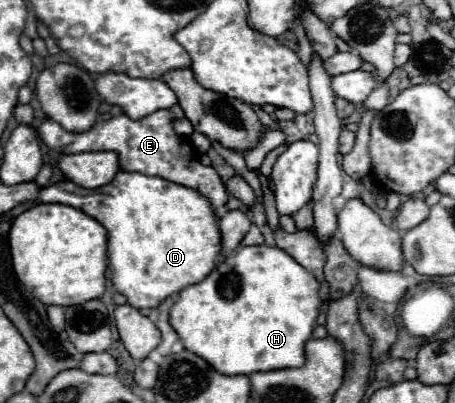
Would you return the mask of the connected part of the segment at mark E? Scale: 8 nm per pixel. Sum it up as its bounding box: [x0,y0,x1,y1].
[36,109,228,211]

